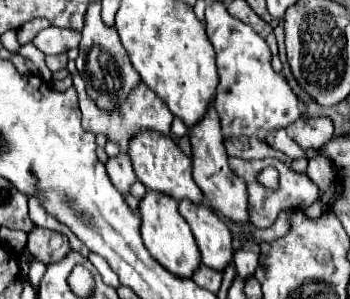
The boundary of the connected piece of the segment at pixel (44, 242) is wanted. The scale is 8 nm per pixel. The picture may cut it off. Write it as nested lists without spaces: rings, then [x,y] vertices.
[[[34,229],[32,233],[28,233],[28,243],[26,249],[30,255],[34,255],[38,261],[42,263],[50,263],[50,261],[62,261],[72,249],[68,239],[58,233],[58,231],[50,231],[50,229]]]

